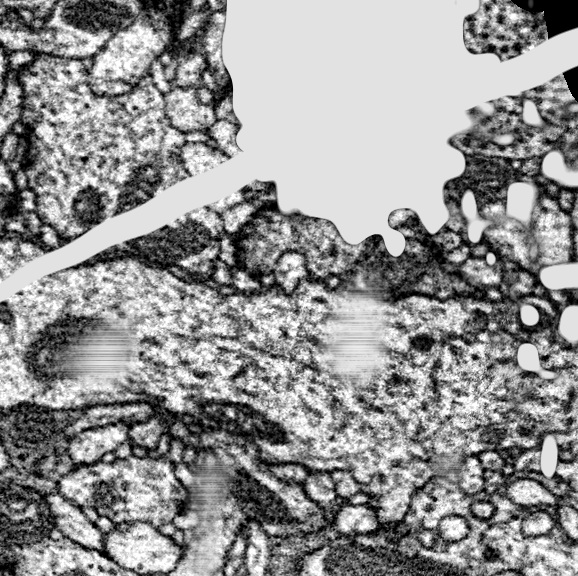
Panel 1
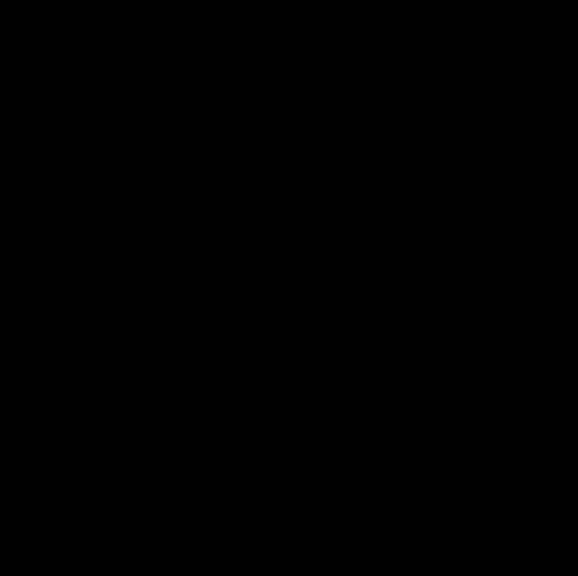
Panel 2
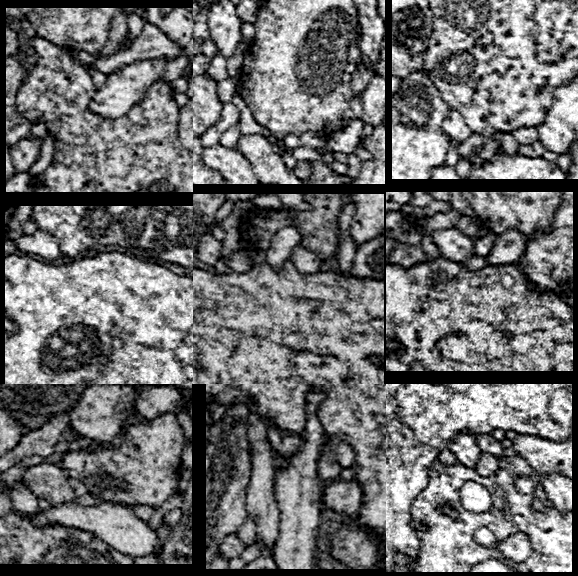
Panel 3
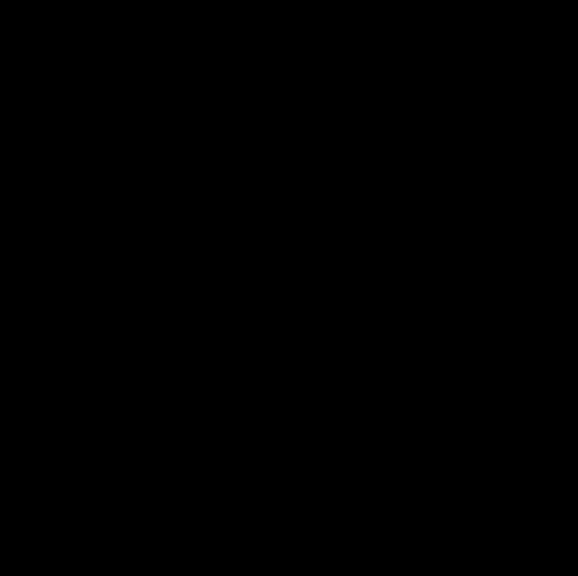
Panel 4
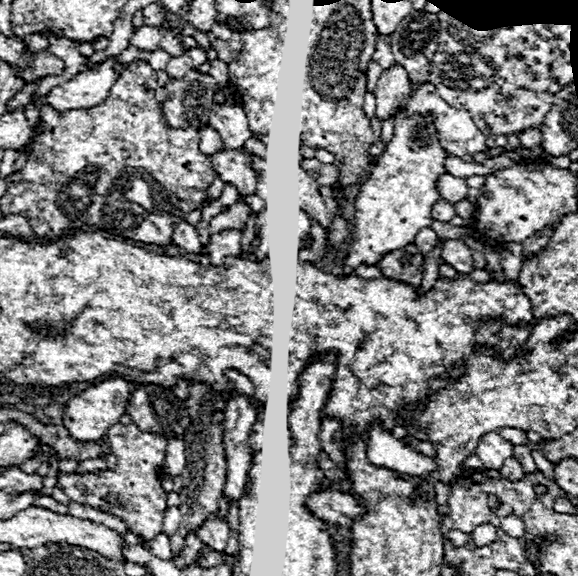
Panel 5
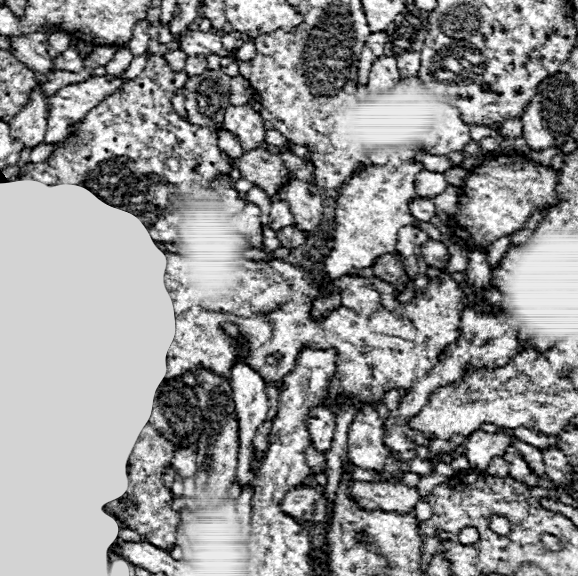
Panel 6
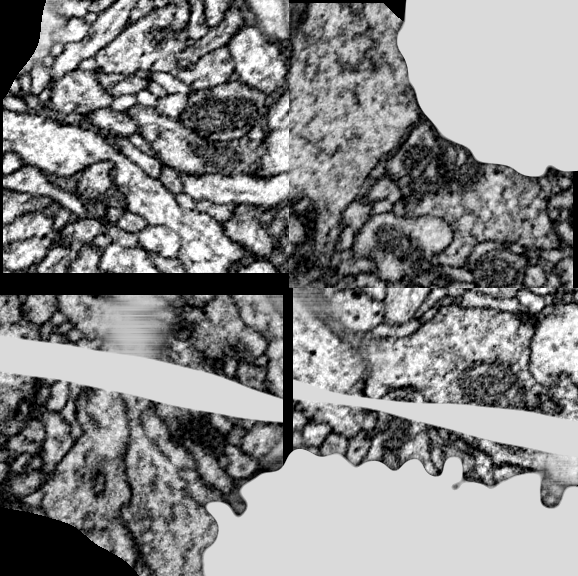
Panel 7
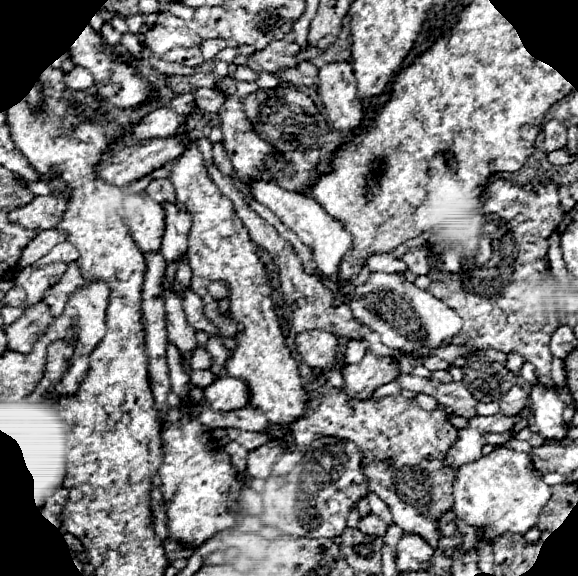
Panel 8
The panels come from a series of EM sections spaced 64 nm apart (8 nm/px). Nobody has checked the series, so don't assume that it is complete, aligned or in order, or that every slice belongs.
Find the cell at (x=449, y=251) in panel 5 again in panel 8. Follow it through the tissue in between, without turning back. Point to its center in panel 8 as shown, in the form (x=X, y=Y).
(x=230, y=393)

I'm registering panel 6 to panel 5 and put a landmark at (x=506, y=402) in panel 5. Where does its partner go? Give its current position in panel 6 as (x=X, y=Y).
(x=494, y=401)

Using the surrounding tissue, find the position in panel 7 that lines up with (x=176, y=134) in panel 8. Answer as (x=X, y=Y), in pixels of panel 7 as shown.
(x=126, y=172)

